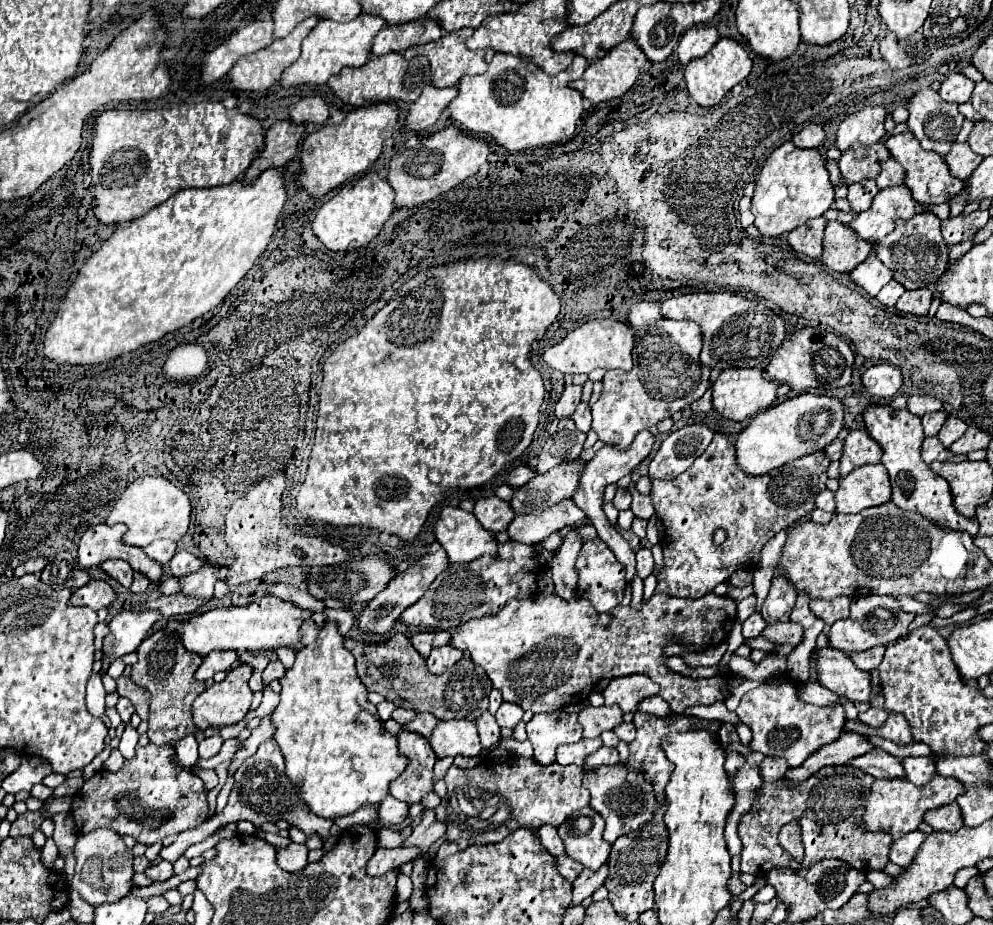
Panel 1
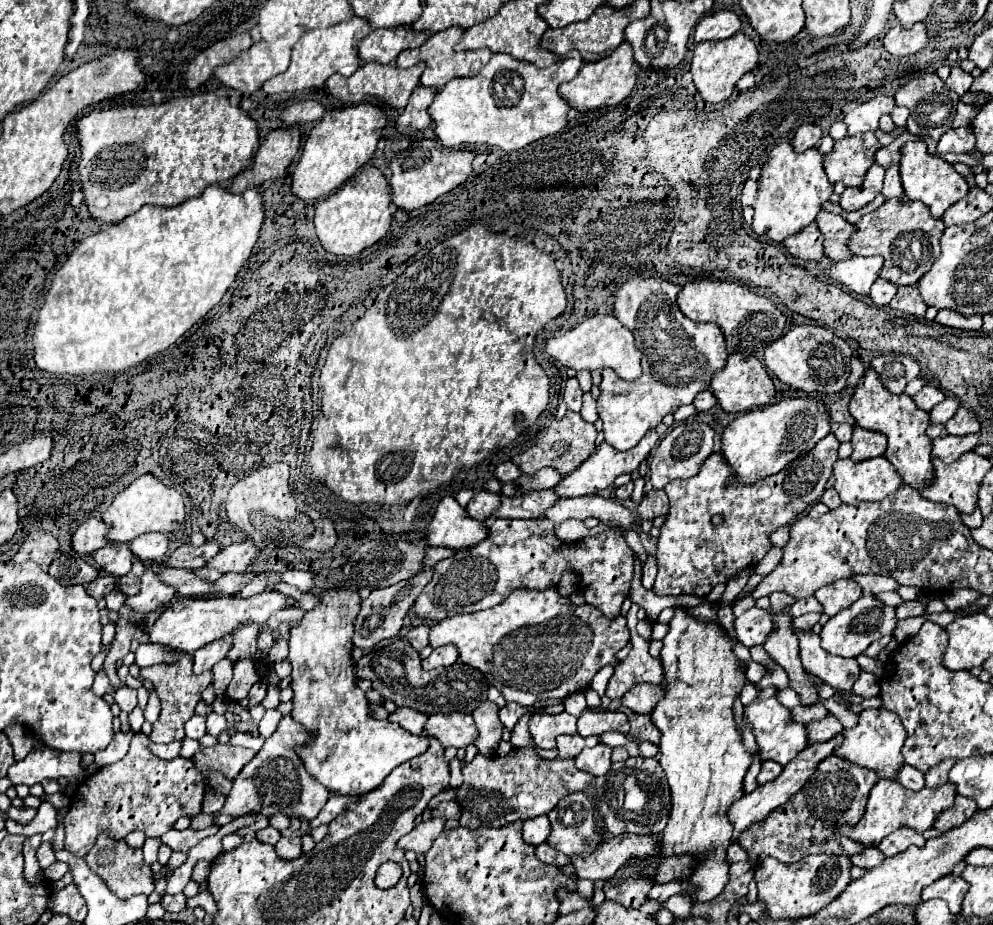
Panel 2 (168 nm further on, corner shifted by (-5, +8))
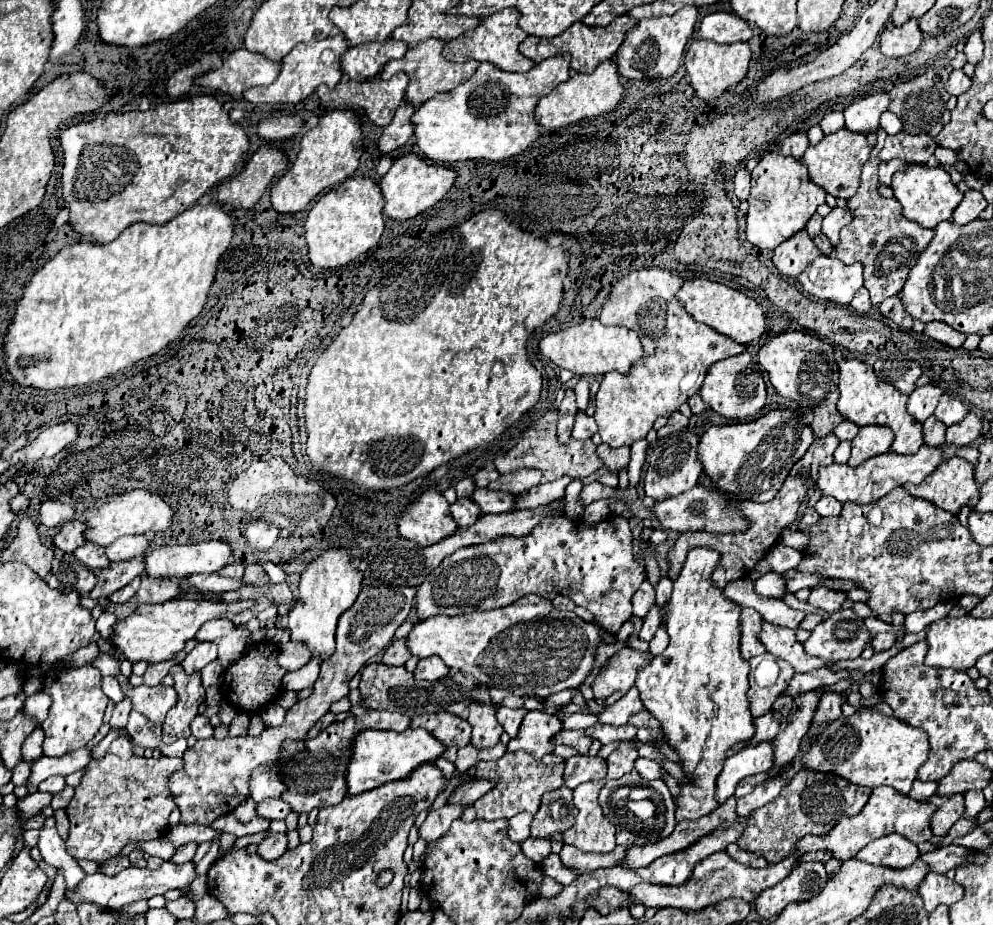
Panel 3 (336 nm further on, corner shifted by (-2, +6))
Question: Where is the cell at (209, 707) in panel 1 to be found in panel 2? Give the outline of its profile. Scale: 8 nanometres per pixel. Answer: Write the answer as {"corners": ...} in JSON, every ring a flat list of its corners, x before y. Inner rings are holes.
{"corners":[[238,660,234,664,234,676,232,682,226,688,226,698,232,702,240,702,242,698,248,696,250,688,260,680,256,666,252,660]]}

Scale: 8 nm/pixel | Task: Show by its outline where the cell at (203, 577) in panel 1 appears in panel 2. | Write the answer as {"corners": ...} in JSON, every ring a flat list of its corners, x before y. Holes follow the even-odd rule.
{"corners":[[242,542,242,544,232,544,224,550,218,552,212,560,208,560,208,568,214,568,222,574,228,572,246,572,248,562,260,554,260,548,254,546,252,542]]}

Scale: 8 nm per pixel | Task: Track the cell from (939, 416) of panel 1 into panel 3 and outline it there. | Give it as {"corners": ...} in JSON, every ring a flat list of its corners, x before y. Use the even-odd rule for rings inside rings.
{"corners":[[943,394,943,396,941,396,939,406,937,406,937,410,935,410,935,416,937,416,945,426,953,426,953,424,963,422,963,418,965,418,967,414,969,414,969,408,967,408,961,400,957,400,957,398,949,396,949,394]]}

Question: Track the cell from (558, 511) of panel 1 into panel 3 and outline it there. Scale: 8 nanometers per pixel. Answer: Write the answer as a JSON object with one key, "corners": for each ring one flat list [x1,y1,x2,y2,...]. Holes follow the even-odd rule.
{"corners":[[477,488,473,494,473,500,481,508,483,514,501,514,513,510,515,498,513,494,503,494,503,492,493,492,487,488]]}

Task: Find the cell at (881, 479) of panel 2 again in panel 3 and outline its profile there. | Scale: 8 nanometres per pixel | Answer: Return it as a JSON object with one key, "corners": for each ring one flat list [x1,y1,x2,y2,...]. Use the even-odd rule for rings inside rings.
{"corners":[[921,446,917,454,913,456,903,456,897,452,887,452,875,458,865,460,861,466,851,468,847,464,831,464,831,466,821,466,819,478,817,478,817,488,821,490,823,496,833,496,841,504,845,502,857,502,857,504,871,504,883,498,889,490,903,486,907,482,919,484,925,476,929,476,939,464,943,462,943,452,941,448,931,448,931,446]]}

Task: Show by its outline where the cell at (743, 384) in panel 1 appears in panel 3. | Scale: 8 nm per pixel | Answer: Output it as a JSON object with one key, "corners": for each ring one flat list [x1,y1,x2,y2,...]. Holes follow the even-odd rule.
{"corners":[[749,352,719,360,709,368,699,394,717,414,725,418,751,420,765,406,765,382,763,382,761,368,757,366,755,358]]}

